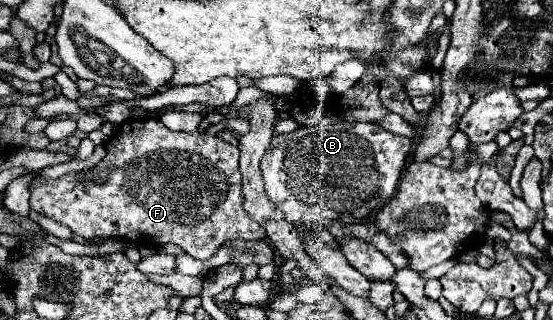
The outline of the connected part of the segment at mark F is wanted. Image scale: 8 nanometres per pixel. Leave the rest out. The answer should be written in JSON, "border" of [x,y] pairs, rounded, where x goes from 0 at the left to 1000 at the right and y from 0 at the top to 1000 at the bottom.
{"border":[[[235,369],[228,375],[224,388],[217,388],[210,400],[210,413],[203,419],[203,431],[192,444],[192,488],[184,494],[184,506],[177,513],[181,525],[199,525],[199,556],[195,569],[174,581],[174,575],[141,575],[137,569],[137,544],[123,544],[123,550],[112,550],[105,563],[76,563],[76,556],[61,556],[58,575],[54,575],[54,650],[65,656],[69,669],[83,675],[83,681],[94,681],[116,706],[123,706],[137,738],[148,738],[148,744],[170,744],[170,738],[188,738],[188,744],[224,744],[224,750],[235,750],[235,756],[246,756],[246,763],[304,763],[304,756],[315,756],[322,769],[329,769],[347,806],[354,813],[376,813],[380,800],[391,794],[391,781],[405,763],[405,756],[420,756],[427,744],[438,744],[438,750],[477,750],[481,744],[481,719],[470,713],[438,650],[438,600],[434,600],[434,569],[438,569],[438,550],[434,550],[434,531],[430,531],[430,494],[434,494],[434,469],[401,438],[398,425],[383,425],[376,413],[354,413],[354,419],[340,419],[340,413],[311,413],[304,406],[286,369]]]}

